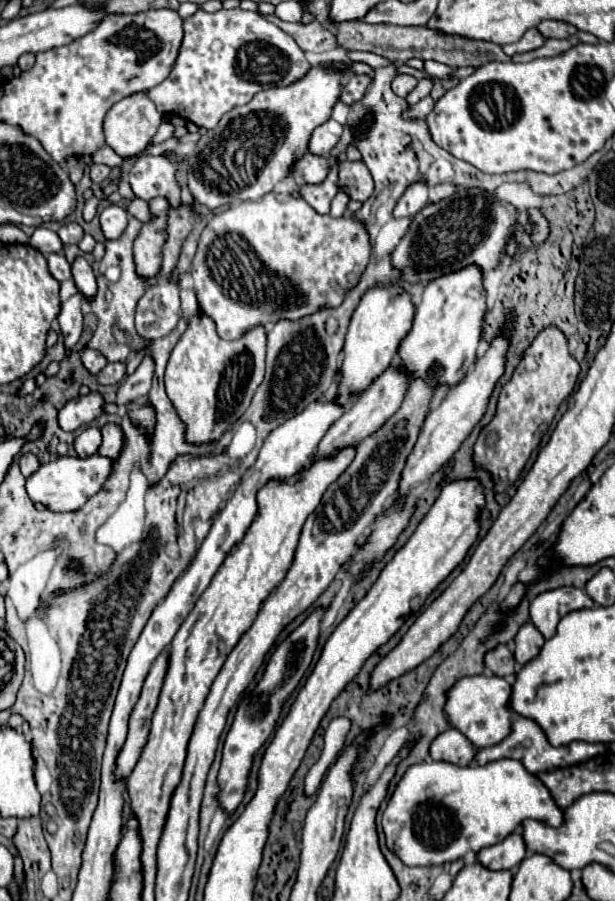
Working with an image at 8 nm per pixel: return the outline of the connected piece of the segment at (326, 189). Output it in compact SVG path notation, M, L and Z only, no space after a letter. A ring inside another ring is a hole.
M340 159L332 163L324 183L316 183L316 185L308 183L308 187L300 187L302 199L320 215L330 211L330 201L338 193L338 171L340 171Z

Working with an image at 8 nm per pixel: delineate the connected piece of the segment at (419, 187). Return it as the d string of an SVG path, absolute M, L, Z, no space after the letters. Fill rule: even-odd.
M424 181L412 183L412 187L408 187L408 191L404 191L404 195L398 199L398 205L394 209L394 217L398 219L398 217L418 213L428 203L426 191L428 191L428 185Z

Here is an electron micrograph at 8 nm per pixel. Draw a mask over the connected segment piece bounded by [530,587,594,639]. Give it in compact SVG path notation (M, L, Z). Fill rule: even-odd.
M562 587L538 595L530 605L530 619L544 639L550 639L556 635L556 627L566 613L586 607L594 607L594 601L582 589Z

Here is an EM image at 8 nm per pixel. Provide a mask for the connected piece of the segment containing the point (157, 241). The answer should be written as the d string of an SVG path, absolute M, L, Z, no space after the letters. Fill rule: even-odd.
M152 199L150 201L150 209L154 215L154 221L144 223L140 235L136 237L134 243L134 261L136 261L136 269L140 275L144 277L152 277L156 273L160 273L160 265L162 265L162 243L166 241L166 213L168 213L170 203L166 199Z

